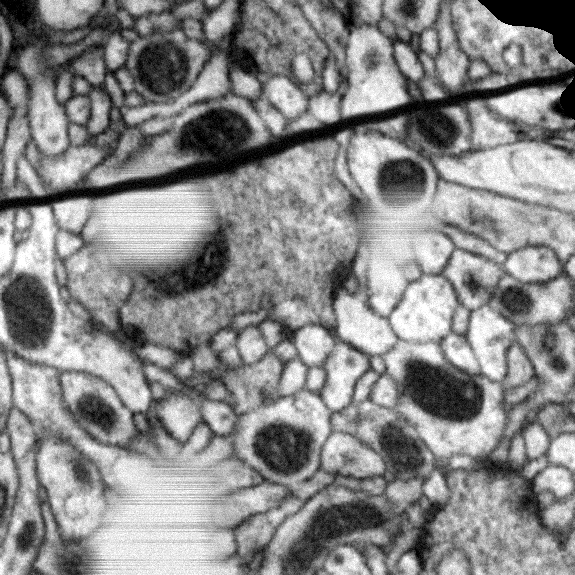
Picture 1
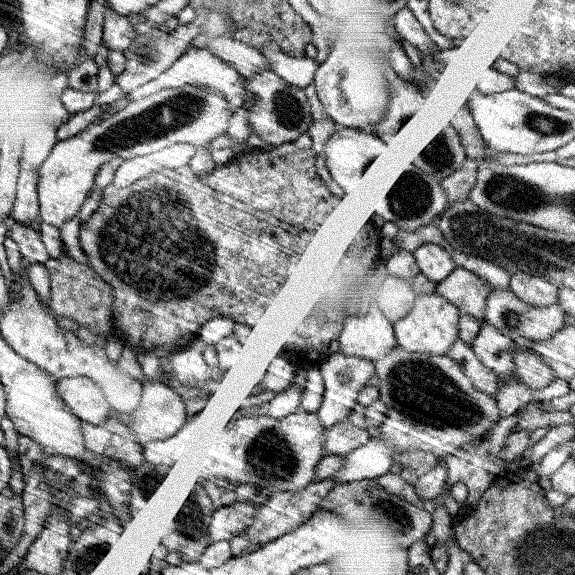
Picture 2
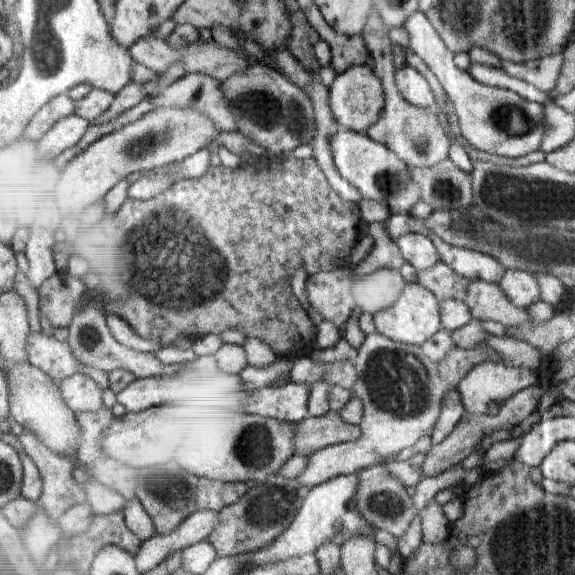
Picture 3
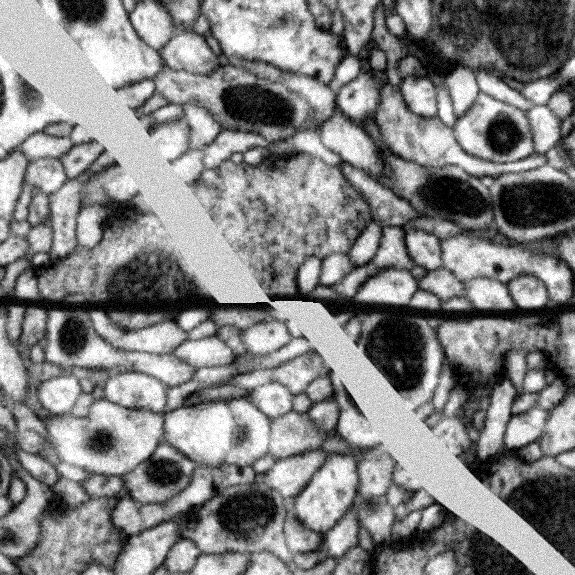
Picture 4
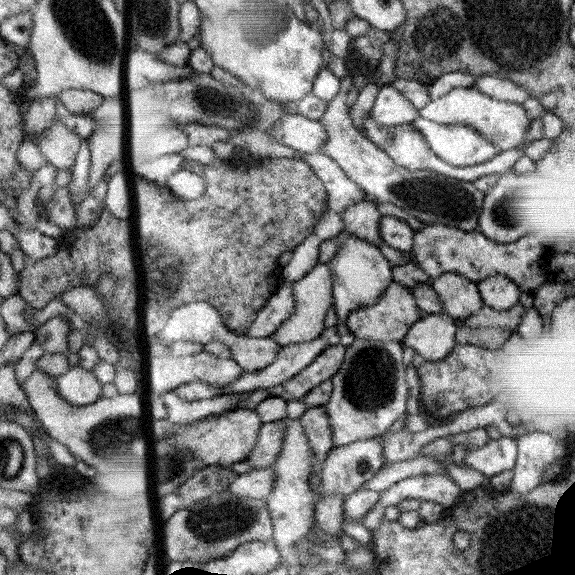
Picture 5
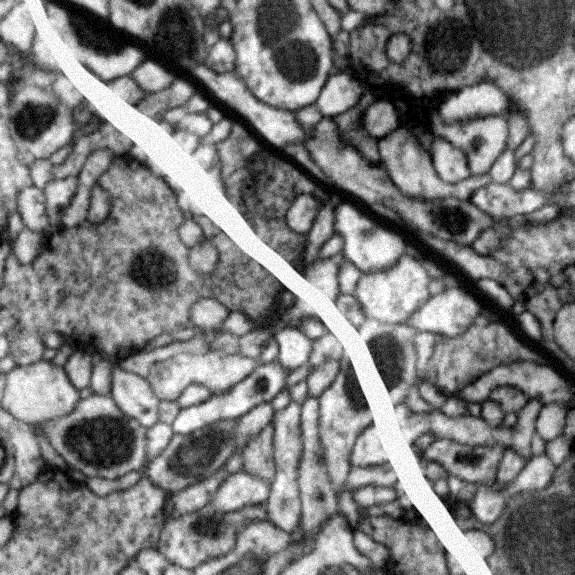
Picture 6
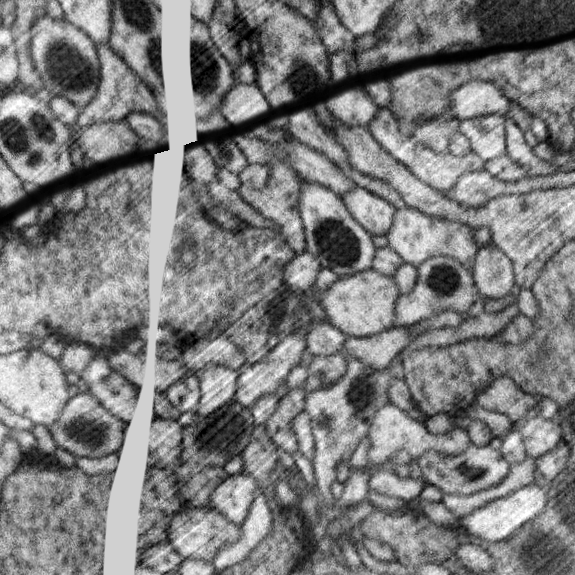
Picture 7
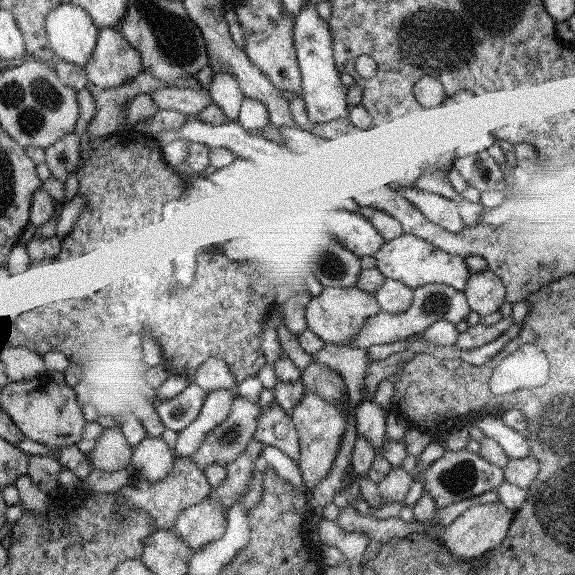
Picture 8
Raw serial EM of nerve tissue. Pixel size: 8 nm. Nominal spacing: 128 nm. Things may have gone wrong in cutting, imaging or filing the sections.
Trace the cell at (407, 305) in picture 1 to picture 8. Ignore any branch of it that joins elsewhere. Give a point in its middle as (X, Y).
(337, 314)

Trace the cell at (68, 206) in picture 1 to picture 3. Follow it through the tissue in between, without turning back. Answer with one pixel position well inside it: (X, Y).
(168, 135)

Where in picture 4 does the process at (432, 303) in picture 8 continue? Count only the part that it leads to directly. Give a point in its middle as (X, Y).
(493, 299)

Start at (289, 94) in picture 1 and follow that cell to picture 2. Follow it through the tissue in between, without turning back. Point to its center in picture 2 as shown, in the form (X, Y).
(250, 62)

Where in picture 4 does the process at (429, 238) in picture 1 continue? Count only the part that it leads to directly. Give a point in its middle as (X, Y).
(426, 250)

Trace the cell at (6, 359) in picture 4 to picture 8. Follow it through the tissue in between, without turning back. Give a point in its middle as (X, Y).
(112, 452)

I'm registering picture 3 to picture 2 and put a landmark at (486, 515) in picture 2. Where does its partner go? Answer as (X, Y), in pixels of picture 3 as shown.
(479, 510)

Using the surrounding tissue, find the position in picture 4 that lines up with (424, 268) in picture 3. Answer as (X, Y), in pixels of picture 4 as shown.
(437, 274)

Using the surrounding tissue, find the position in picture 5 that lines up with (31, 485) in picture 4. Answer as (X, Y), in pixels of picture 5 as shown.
(57, 481)

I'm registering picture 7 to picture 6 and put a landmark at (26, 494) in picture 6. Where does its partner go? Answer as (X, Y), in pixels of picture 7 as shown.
(14, 481)

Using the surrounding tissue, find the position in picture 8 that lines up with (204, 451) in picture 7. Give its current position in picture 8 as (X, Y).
(199, 466)

